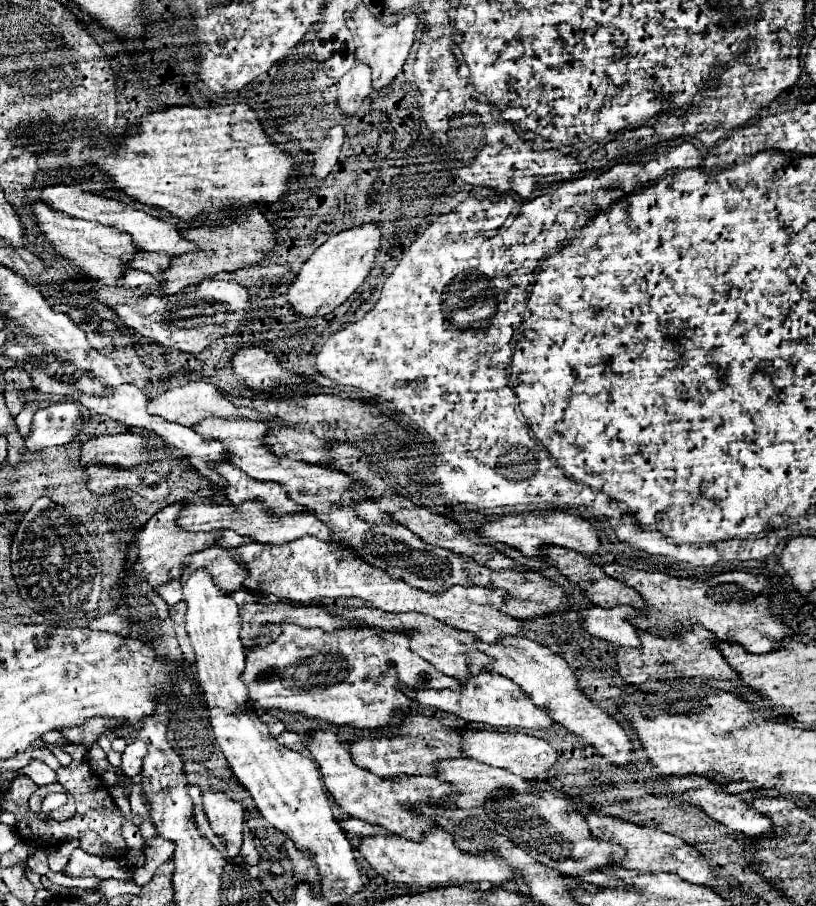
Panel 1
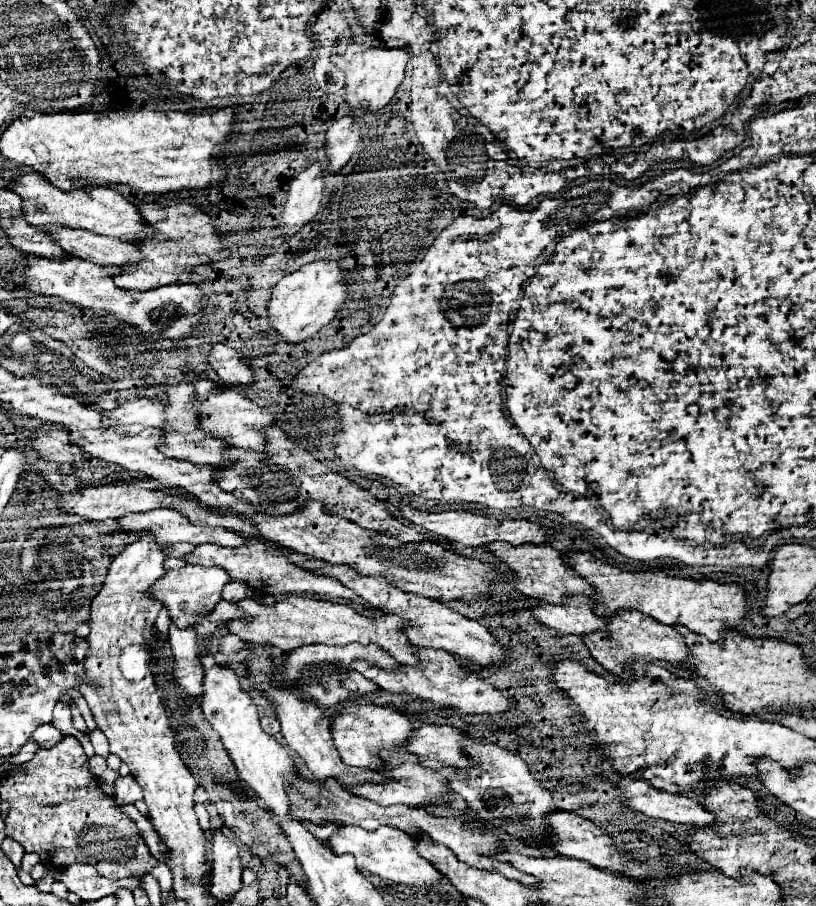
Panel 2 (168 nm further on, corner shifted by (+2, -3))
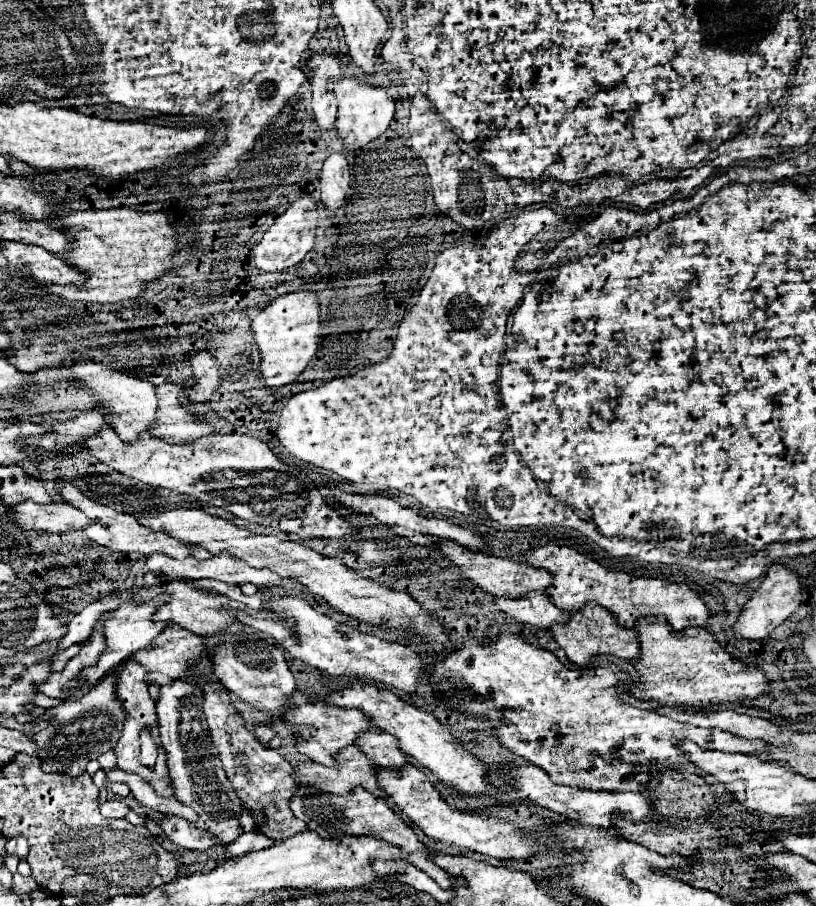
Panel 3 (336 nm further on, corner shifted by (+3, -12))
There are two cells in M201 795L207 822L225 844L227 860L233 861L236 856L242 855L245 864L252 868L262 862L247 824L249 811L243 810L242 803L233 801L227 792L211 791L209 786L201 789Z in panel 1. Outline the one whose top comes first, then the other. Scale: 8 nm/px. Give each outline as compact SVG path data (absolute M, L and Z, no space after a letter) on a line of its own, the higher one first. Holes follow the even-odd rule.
M201 789L202 807L207 822L215 835L226 846L227 860L240 855L243 842L244 810L239 801L233 801L229 793Z
M244 811L244 830L243 830L243 842L241 846L240 855L243 856L245 860L245 864L254 868L256 864L262 862L261 857L259 857L259 853L257 849L255 849L255 843L253 840L253 833L251 829L249 829L249 825L247 824L249 821L249 811Z

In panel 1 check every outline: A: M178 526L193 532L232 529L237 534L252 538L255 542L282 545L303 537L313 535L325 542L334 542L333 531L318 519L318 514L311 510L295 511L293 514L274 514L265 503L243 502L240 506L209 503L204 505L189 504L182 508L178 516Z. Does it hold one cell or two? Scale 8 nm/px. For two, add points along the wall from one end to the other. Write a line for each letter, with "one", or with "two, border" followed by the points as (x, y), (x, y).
A: one

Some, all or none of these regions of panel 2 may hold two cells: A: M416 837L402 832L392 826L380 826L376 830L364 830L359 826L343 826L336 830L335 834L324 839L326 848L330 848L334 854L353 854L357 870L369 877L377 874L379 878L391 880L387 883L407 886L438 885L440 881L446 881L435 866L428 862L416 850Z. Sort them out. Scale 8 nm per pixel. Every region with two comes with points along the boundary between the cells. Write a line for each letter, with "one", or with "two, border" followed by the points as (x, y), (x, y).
A: one

